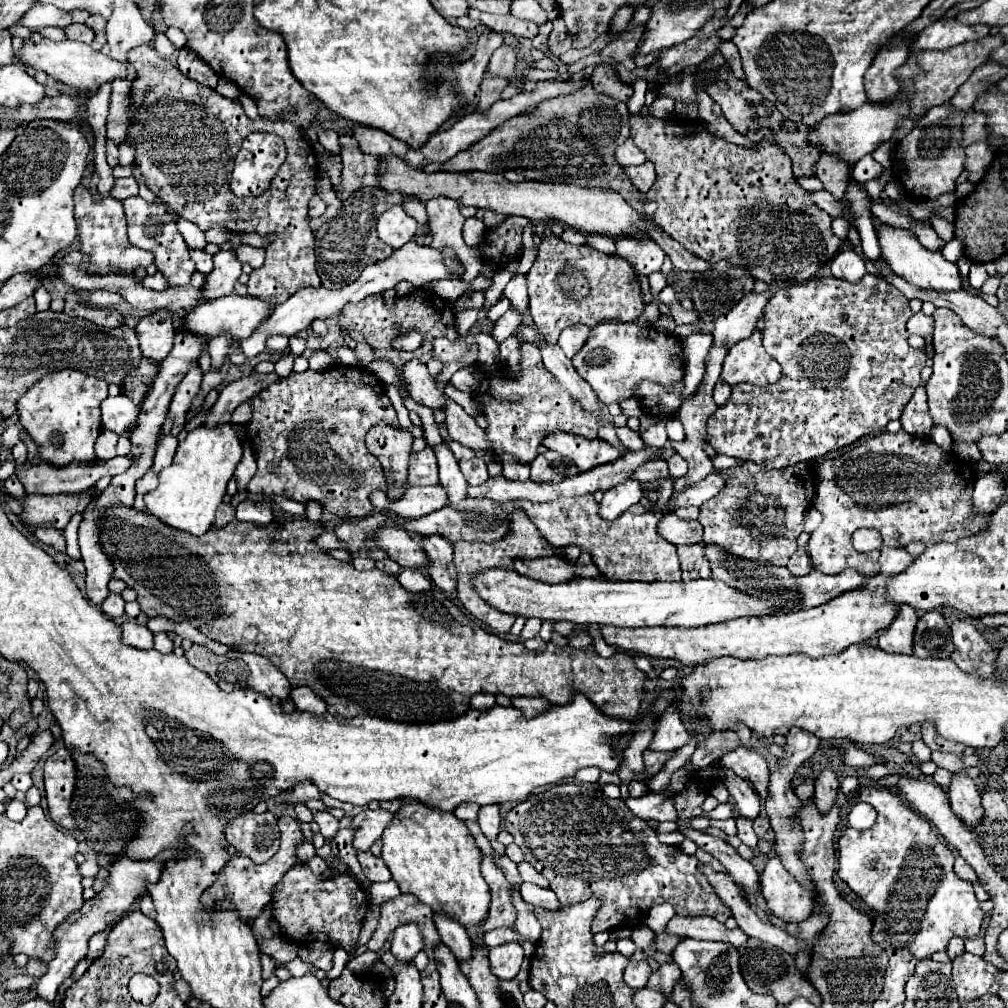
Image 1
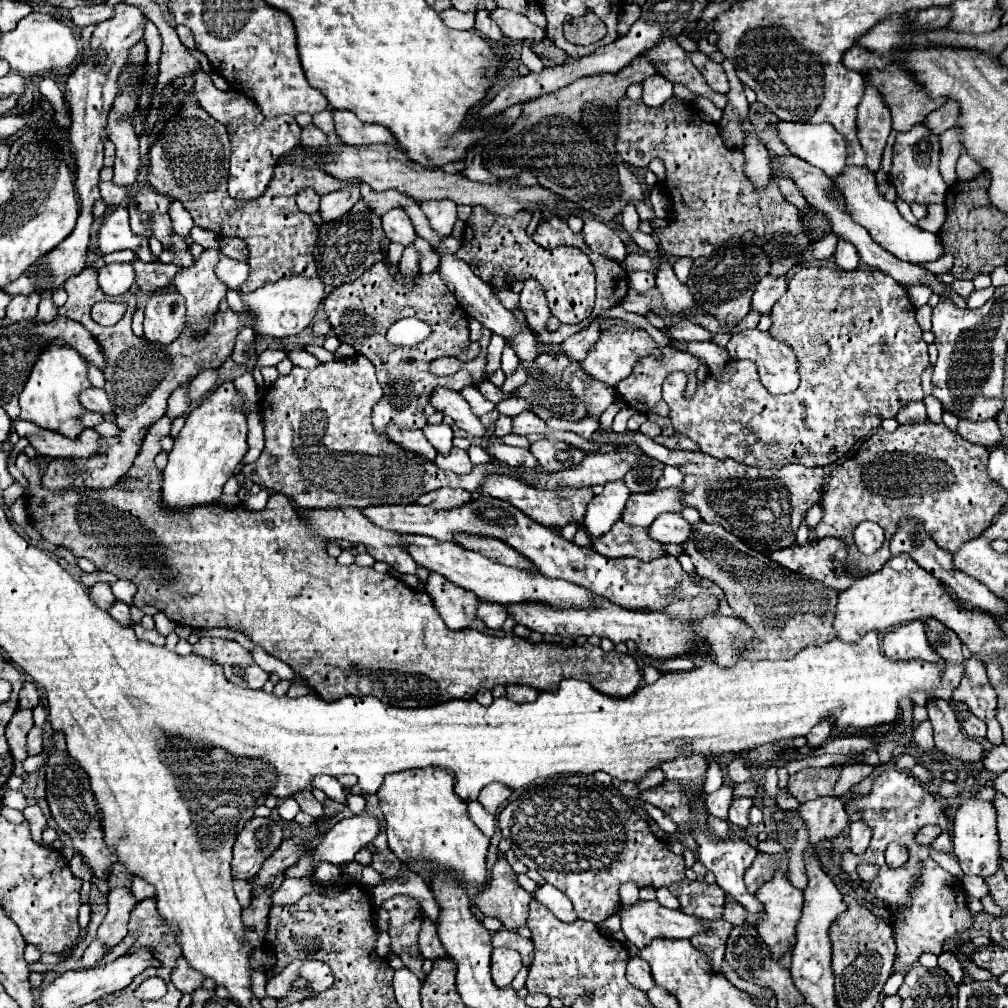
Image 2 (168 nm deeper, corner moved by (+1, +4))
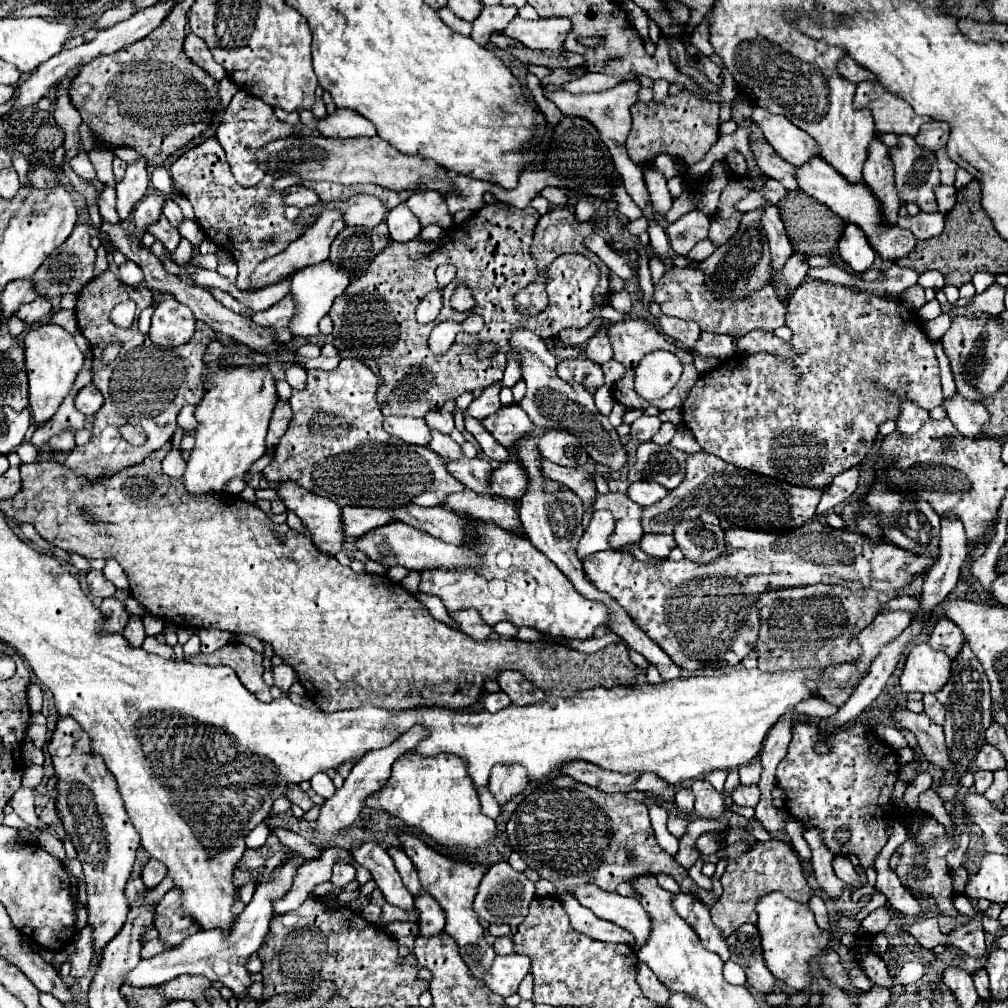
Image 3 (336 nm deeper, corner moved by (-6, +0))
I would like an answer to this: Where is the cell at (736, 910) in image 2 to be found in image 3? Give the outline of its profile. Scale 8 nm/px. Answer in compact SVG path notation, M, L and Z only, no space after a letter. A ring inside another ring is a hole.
M777 839L757 843L757 847L751 849L747 855L739 859L729 859L727 871L723 873L723 895L711 909L713 923L723 931L723 935L731 935L743 923L756 924L757 901L771 891L781 891L789 899L803 903L807 903L809 897L813 895L813 889L803 877L801 863L795 851L785 841L777 841Z

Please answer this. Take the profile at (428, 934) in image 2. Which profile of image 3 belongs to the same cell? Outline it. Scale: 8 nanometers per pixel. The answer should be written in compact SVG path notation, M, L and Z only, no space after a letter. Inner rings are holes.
M421 893L415 899L415 907L419 907L419 935L423 937L433 937L439 935L445 927L445 913L439 907L439 903L429 895L429 893Z

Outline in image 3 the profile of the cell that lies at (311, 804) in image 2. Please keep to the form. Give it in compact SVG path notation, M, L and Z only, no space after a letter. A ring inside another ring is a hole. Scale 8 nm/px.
M293 785L293 787L287 789L287 797L289 797L295 805L299 805L303 811L309 811L311 807L315 807L315 803L311 801L311 797L309 797L305 791L301 791L297 785Z

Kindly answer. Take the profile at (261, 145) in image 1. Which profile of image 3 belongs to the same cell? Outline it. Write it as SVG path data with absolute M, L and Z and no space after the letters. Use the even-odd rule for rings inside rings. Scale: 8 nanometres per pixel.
M237 91L233 95L231 103L221 111L221 117L219 117L217 129L215 129L215 135L217 135L221 147L227 153L227 161L231 165L231 173L233 173L235 181L241 187L253 187L265 175L261 171L259 163L255 161L255 151L263 149L267 143L271 143L275 139L285 139L285 137L295 135L295 133L297 133L297 127L293 127L293 125L289 125L285 121L279 121L275 111L269 105L265 105L259 97L249 95L245 91Z

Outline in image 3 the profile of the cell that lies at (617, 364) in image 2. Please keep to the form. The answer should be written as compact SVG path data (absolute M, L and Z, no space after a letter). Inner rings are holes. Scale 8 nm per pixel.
M612 359L602 365L602 370L605 376L604 384L608 387L612 387L612 385L623 376L625 367L623 364Z

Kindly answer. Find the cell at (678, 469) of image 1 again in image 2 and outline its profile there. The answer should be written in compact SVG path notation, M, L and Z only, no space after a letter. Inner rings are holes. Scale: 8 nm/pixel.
M666 467L662 477L658 479L656 483L656 489L670 489L670 487L676 487L682 483L682 475L680 475L680 469L678 467Z

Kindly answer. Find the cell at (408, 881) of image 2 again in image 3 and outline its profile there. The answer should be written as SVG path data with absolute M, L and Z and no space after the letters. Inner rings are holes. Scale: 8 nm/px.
M389 849L389 855L391 855L401 879L403 879L403 885L409 889L409 893L413 897L417 897L423 891L423 887L421 887L421 881L417 877L417 869L415 869L413 861L401 849Z

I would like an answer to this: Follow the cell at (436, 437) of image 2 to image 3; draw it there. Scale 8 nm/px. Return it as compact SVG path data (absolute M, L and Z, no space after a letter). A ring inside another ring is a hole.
M431 411L425 415L427 427L435 429L439 433L451 433L455 429L453 425L453 415L451 413L439 413L439 411Z

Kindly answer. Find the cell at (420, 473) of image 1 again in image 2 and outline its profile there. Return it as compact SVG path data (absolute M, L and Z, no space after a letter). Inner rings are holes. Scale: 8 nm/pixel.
M388 425L384 427L384 433L408 451L420 451L420 455L428 455L428 459L436 457L436 449L428 443L428 439L424 439L422 429L400 429L396 425Z

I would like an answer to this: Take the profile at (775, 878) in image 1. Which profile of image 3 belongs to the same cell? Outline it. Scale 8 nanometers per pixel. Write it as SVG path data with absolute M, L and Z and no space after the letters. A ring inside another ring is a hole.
M773 891L773 893L765 895L763 899L759 899L757 913L759 913L757 929L761 933L765 965L777 979L785 981L789 987L807 989L813 981L813 977L809 973L809 959L819 955L827 947L829 933L817 927L815 915L811 913L807 903L787 899L779 891Z

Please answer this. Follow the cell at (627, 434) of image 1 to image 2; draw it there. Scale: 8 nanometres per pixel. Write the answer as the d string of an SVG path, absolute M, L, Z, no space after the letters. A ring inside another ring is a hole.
M634 433L634 441L648 457L660 459L666 465L680 467L684 475L684 481L680 485L680 491L684 493L682 495L684 507L698 509L706 523L720 523L726 531L732 531L738 539L742 539L744 543L748 543L752 549L758 549L758 551L776 551L776 549L792 545L792 541L796 539L796 531L802 521L802 515L812 505L816 505L824 493L824 469L822 467L810 469L804 465L784 465L782 469L754 469L754 467L730 461L730 459L720 461L704 451L670 451L654 443L650 437L642 433Z

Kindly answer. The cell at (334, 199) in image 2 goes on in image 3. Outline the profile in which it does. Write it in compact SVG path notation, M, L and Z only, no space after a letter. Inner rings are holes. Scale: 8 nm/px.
M327 209L319 215L319 219L299 237L295 239L283 253L271 257L271 259L265 259L253 273L251 277L251 283L253 287L267 287L267 285L273 285L273 283L279 283L283 277L303 269L303 267L309 267L309 265L317 265L317 263L323 263L327 257L329 257L329 245L333 243L335 235L345 227L343 223L343 213L341 211L333 211L333 209Z

